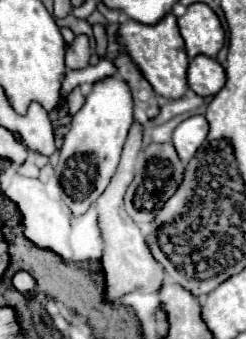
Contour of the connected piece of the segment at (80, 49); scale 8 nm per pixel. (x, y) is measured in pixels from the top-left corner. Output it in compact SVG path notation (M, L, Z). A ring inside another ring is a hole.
M77 35L71 47L67 49L67 57L65 57L67 67L83 69L89 65L89 57L91 57L91 47L89 47L87 35Z

